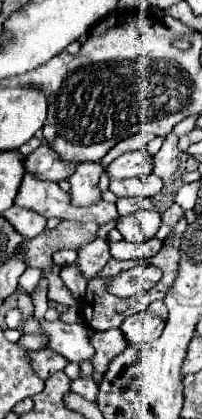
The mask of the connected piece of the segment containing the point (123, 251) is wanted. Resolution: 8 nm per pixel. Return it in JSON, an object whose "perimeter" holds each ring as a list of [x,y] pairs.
{"perimeter":[[[152,237],[144,243],[128,243],[128,241],[118,241],[112,243],[110,241],[110,255],[116,259],[148,259],[152,255],[156,255],[156,251],[160,251],[162,241]]]}

